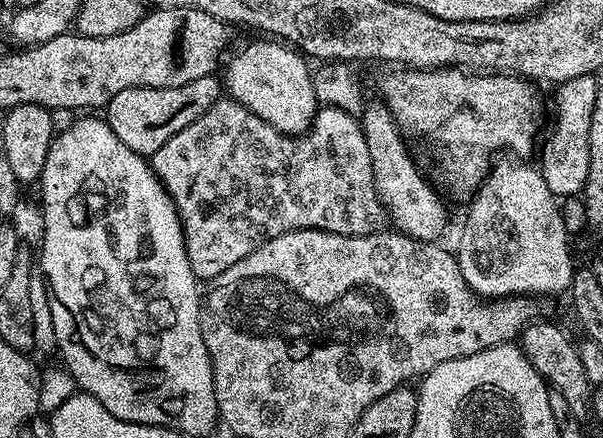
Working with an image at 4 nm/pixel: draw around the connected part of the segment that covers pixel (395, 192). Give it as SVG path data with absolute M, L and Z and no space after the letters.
M381 100L367 101L360 114L362 134L368 144L368 156L372 160L374 190L378 200L386 208L393 229L407 234L421 242L437 243L446 230L446 210L440 199L434 195L425 178L418 172L418 166L410 155L407 139L394 122L392 112Z

